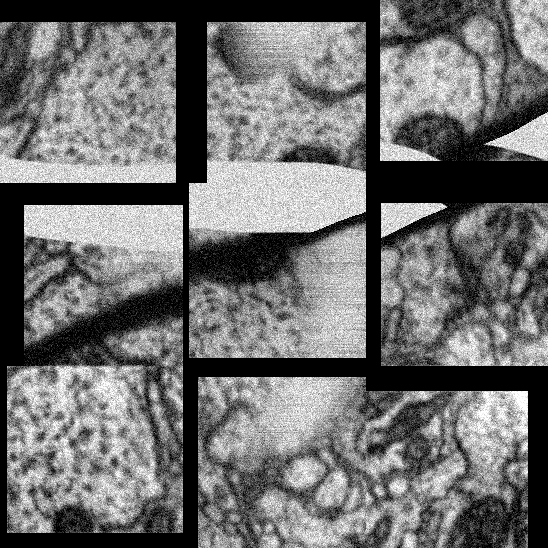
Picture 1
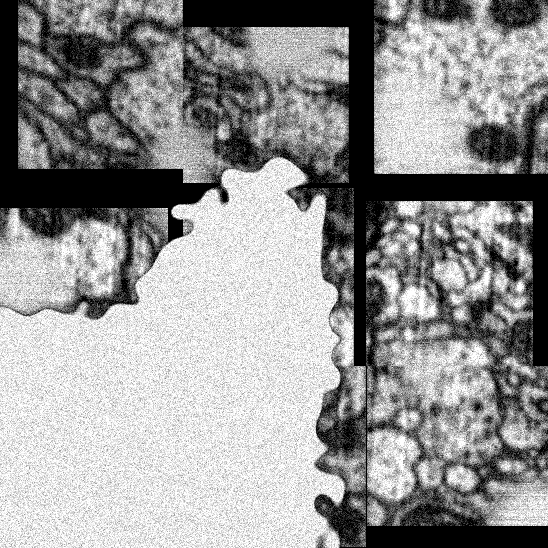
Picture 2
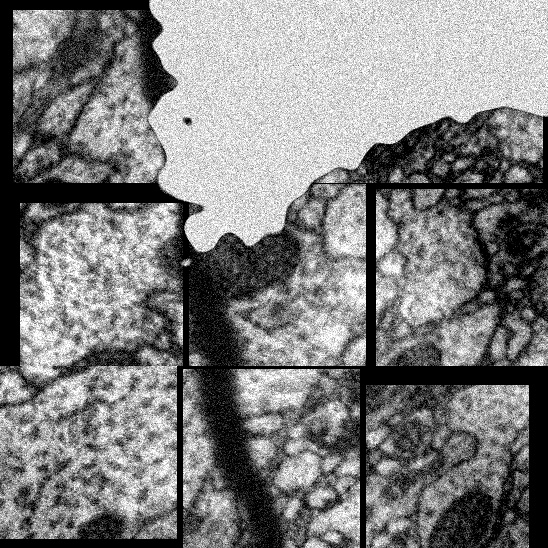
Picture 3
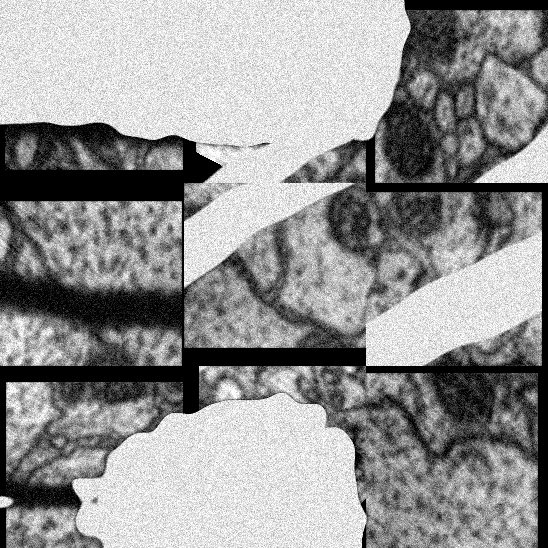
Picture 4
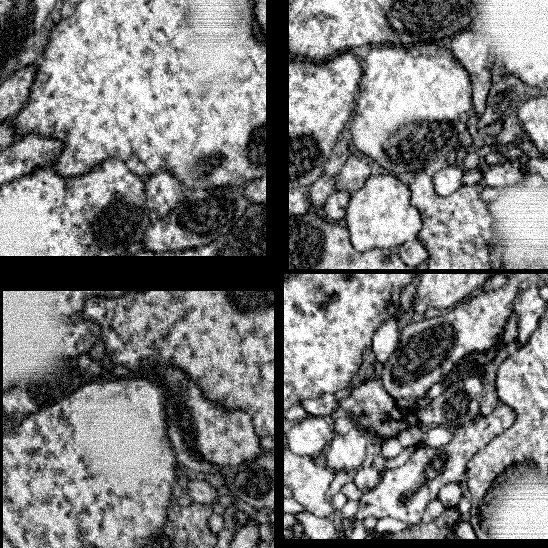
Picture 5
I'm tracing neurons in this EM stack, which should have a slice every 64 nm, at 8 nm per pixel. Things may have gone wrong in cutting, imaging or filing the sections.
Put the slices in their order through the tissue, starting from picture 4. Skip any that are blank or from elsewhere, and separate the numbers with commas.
4, 1, 5, 3, 2

